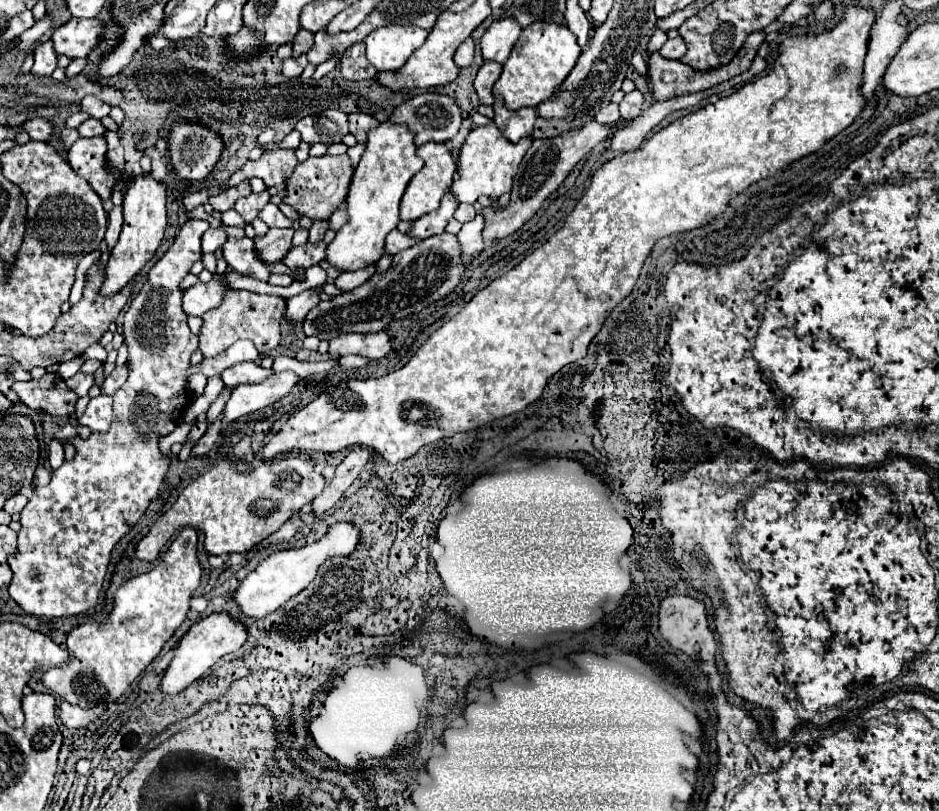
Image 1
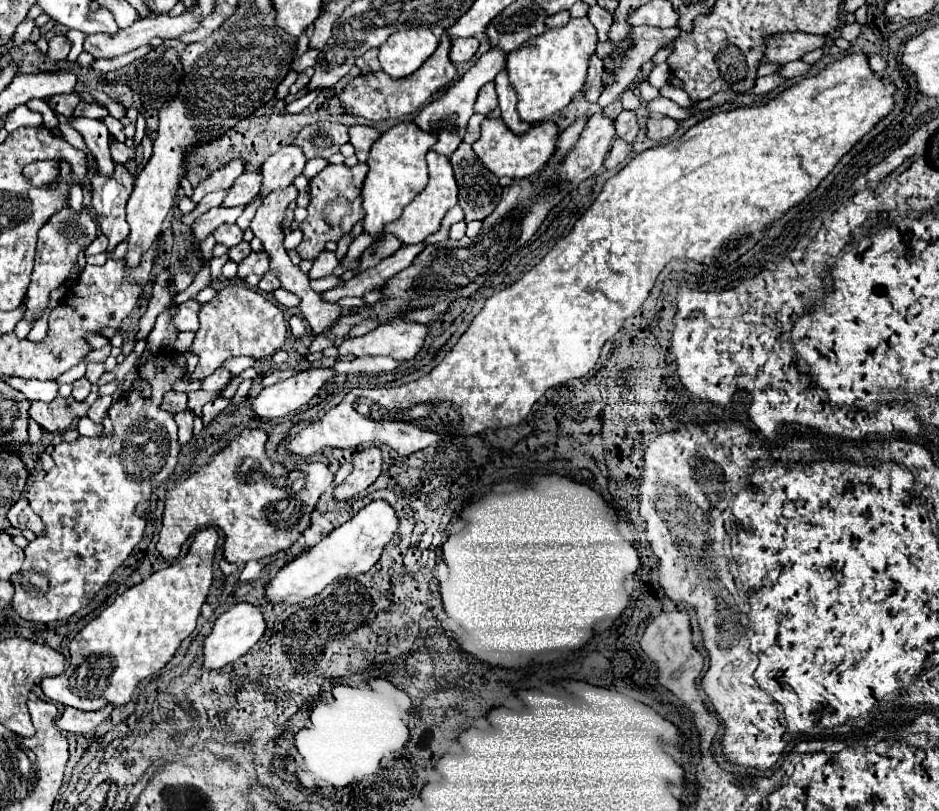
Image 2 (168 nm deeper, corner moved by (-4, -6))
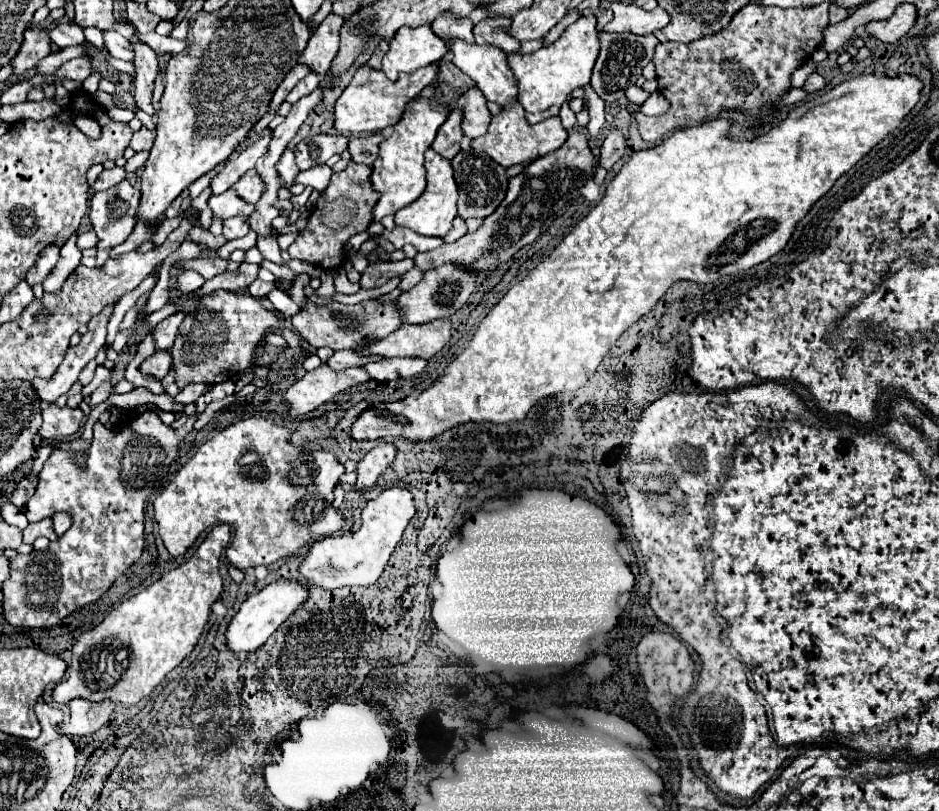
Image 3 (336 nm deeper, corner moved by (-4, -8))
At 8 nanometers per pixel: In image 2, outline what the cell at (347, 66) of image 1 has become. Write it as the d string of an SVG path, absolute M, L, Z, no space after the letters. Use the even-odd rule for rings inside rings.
M373 48L373 50L369 50L369 52L365 52L355 64L361 68L361 72L377 72L377 70L381 70L381 64L379 64L379 60L377 60L377 54L379 54L379 50L377 48Z

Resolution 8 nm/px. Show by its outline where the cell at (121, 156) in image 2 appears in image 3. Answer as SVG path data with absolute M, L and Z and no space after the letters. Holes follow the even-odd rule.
M135 152L135 156L127 160L125 170L127 170L127 172L135 172L135 170L139 170L139 168L145 164L147 158L149 158L149 152Z

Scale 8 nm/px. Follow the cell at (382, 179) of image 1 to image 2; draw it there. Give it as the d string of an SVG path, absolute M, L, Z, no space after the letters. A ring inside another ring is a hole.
M413 120L399 122L389 128L381 138L373 144L369 154L369 174L363 184L363 226L371 236L383 236L385 224L397 220L403 208L425 188L427 184L427 162L425 154L435 144L437 134L433 130L421 130Z

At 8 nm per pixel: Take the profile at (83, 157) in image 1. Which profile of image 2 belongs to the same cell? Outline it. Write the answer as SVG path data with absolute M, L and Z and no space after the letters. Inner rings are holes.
M115 164L115 172L111 178L95 172L93 180L93 212L99 224L99 230L109 238L107 256L115 250L115 246L129 236L129 226L125 222L125 204L133 192L133 176L125 166Z

